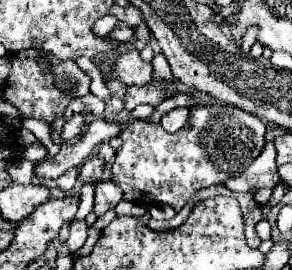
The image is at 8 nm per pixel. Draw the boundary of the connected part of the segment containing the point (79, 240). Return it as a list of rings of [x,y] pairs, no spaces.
[[[73,221],[69,225],[69,239],[67,239],[67,245],[69,245],[69,251],[75,253],[87,239],[87,223],[85,221]]]

